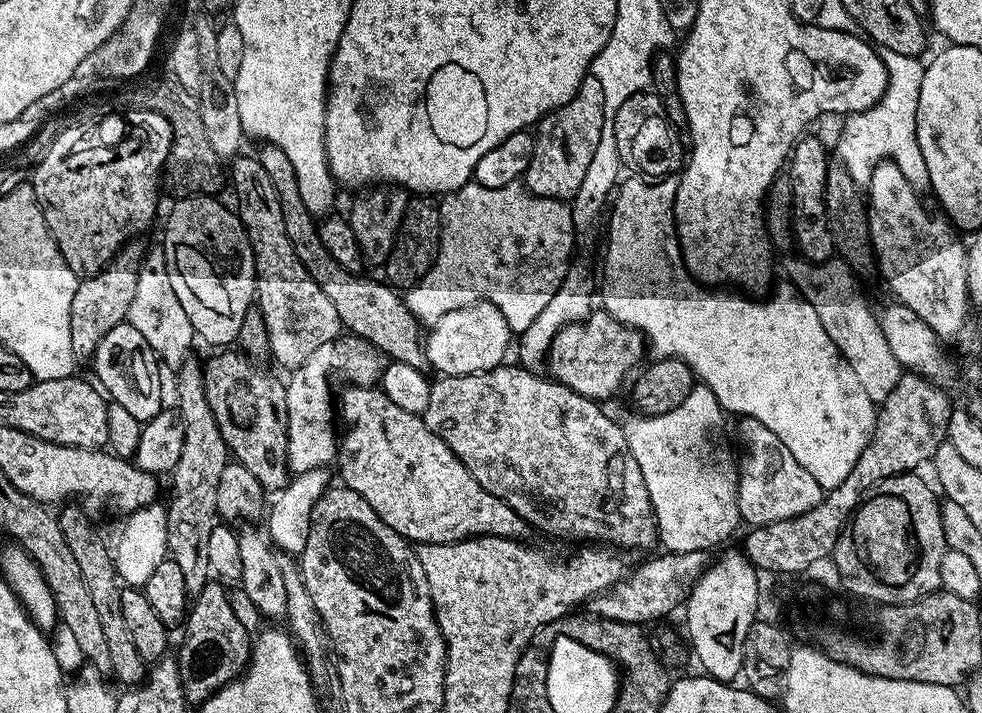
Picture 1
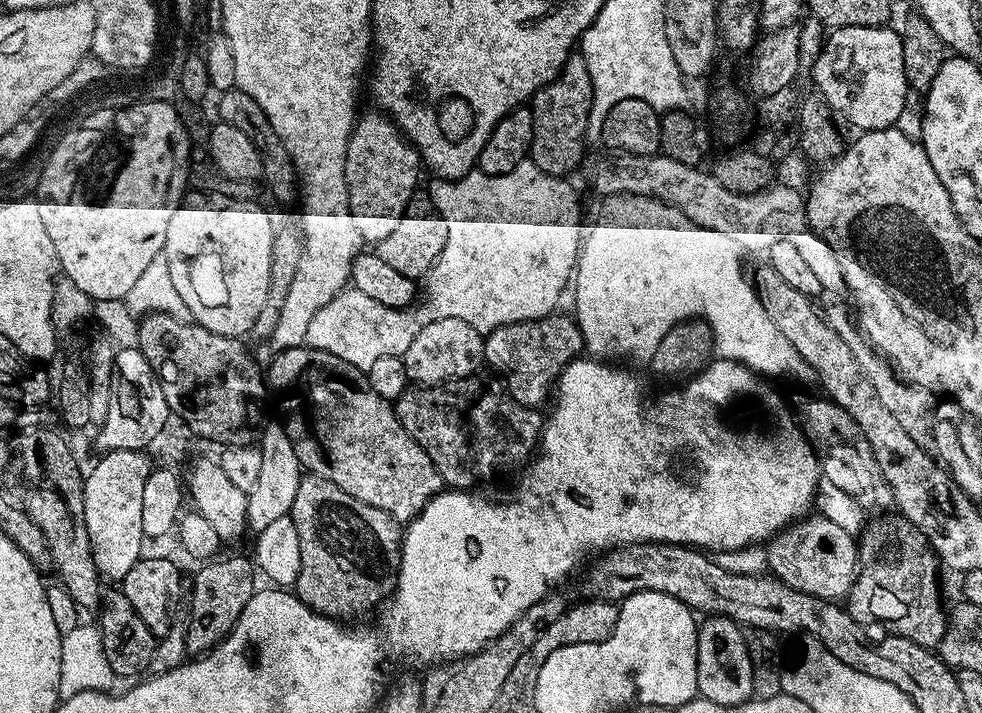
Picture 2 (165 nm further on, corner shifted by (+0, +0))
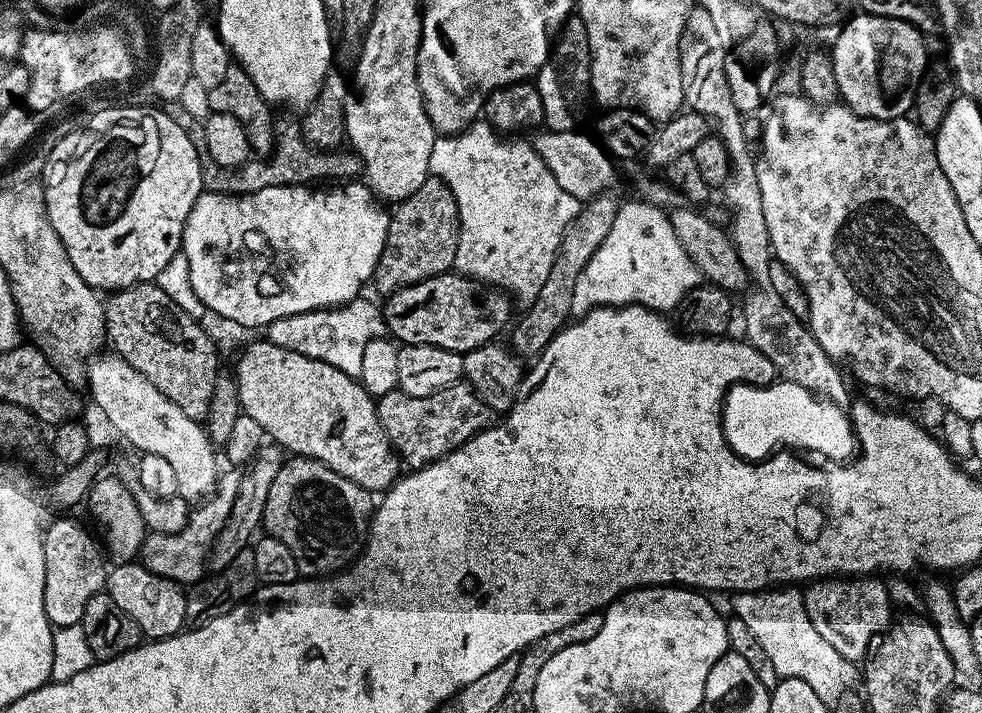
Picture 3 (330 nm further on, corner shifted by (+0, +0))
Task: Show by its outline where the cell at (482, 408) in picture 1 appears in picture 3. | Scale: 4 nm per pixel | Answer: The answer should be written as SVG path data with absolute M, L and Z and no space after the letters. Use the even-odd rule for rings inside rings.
M467 382L451 384L434 394L426 394L426 398L414 398L410 394L397 390L379 397L376 400L376 409L378 422L386 438L395 448L396 455L412 470L425 468L433 460L440 460L446 454L453 452L455 448L461 448L467 440L473 440L479 432L485 432L494 423L492 407Z

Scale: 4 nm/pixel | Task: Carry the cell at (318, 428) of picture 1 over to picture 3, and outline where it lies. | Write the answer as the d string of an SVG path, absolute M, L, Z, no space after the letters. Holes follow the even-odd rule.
M217 483L216 491L207 497L199 505L200 508L191 513L188 524L182 531L174 534L149 533L141 548L141 559L143 564L162 578L170 578L181 586L191 586L198 580L204 579L208 553L212 551L212 544L216 540L217 531L224 527L228 515L232 509L232 502L236 498L237 485Z

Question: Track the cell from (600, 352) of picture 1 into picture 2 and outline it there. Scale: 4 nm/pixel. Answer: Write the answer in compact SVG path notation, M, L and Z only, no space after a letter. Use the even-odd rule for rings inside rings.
M553 314L544 316L540 320L531 320L521 324L507 324L501 328L495 328L493 332L484 336L484 364L492 367L497 377L502 381L508 393L527 408L539 409L544 399L549 399L554 385L560 378L560 371L571 360L577 359L585 351L584 339L580 333L580 326L571 315L560 316Z

